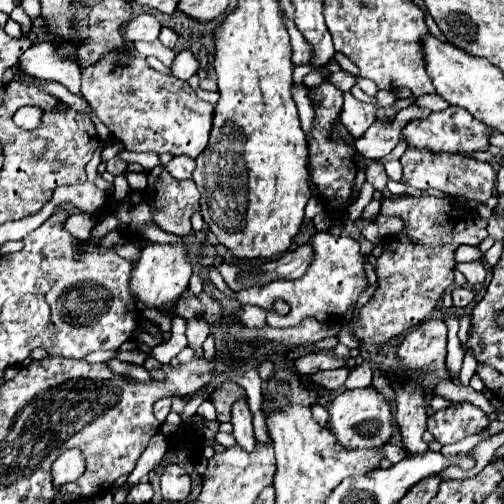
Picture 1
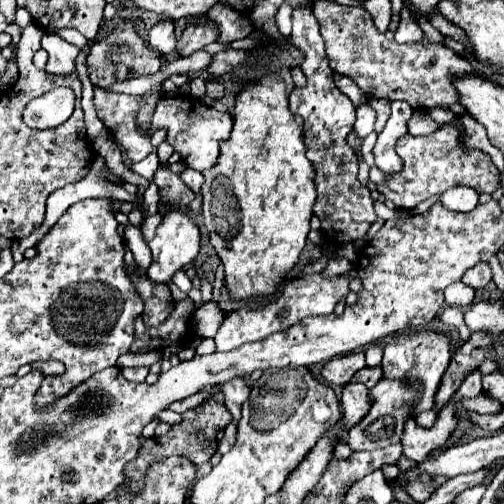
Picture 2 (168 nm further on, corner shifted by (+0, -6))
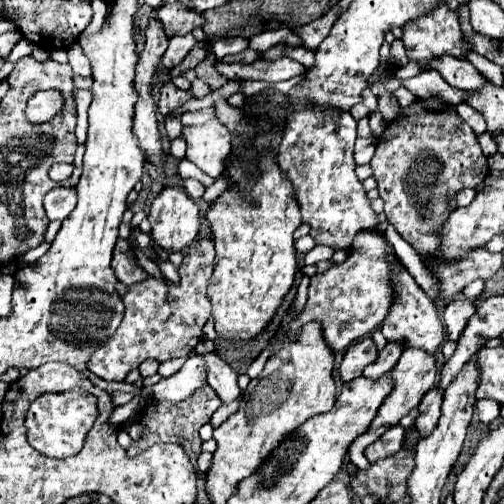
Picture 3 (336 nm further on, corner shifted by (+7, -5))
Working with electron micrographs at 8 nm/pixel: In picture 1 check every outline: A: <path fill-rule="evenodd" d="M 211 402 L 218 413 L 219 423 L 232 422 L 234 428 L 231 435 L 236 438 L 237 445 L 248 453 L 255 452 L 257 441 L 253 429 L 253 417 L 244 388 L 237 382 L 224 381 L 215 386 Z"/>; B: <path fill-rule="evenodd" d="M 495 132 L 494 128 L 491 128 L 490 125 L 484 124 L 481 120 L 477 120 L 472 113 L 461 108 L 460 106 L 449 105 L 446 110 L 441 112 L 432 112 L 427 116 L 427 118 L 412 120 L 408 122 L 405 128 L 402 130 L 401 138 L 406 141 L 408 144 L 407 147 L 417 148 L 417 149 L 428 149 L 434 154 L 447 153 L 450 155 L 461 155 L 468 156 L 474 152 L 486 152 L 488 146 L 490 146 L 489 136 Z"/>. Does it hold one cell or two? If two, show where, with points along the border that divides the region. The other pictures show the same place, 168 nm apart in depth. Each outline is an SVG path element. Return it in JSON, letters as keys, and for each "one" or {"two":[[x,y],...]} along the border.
{"A":{"two":[[246,399],[241,397],[231,406],[231,420]]},"B":"one"}

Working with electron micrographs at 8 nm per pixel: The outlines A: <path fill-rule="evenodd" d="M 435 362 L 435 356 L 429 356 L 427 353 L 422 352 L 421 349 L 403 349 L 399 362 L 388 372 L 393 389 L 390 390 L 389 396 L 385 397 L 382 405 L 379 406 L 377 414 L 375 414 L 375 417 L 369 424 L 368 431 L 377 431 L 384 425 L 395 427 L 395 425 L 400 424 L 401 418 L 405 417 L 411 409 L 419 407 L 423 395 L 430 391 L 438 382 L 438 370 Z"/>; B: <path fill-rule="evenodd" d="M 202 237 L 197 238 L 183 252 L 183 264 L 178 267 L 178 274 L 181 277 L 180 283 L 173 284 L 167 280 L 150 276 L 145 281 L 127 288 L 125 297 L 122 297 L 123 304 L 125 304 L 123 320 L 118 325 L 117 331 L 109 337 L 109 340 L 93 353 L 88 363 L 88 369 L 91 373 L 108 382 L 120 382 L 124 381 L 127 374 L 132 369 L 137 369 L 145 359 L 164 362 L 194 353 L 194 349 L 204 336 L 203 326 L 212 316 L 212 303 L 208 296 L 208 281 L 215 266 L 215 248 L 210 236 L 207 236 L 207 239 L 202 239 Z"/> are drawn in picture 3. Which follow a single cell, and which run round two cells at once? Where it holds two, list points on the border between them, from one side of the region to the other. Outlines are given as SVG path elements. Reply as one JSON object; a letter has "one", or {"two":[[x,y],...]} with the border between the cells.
{"A":"one","B":"one"}

